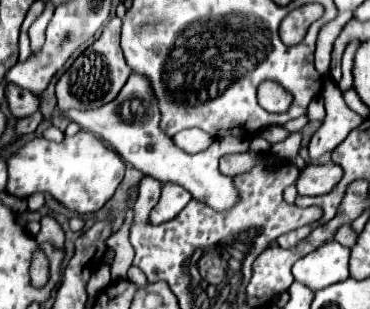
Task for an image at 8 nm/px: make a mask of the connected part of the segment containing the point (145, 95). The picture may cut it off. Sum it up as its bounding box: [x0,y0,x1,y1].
[63,74,249,212]

